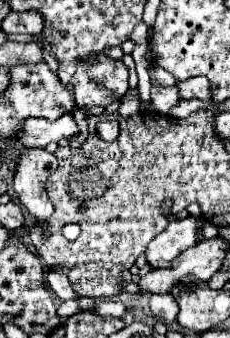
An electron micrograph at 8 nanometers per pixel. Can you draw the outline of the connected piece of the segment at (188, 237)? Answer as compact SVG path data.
M185 217L181 221L171 219L167 229L159 233L155 239L149 241L147 245L147 261L151 267L169 267L175 257L179 257L181 251L189 249L191 245L197 243L197 231L203 225L203 219L197 217Z

